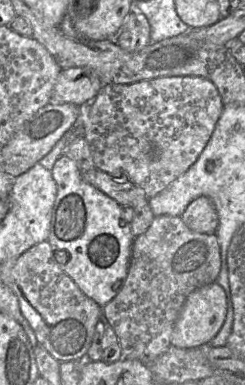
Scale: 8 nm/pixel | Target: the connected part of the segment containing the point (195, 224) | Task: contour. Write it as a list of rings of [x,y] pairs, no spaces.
[[[206,196],[194,199],[180,218],[190,230],[203,234],[215,234],[219,224],[216,209]]]

